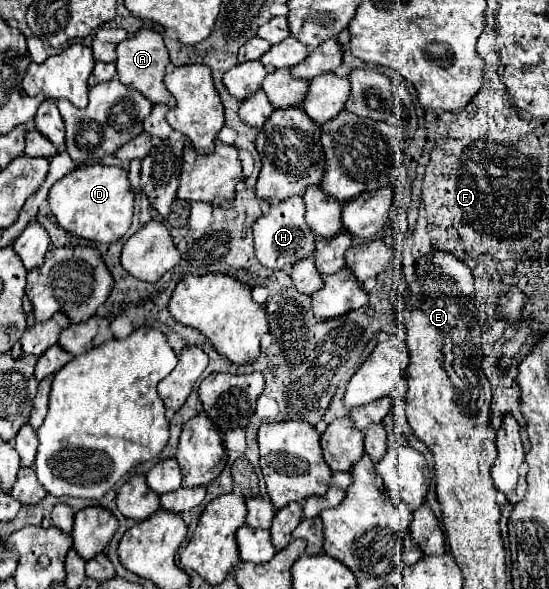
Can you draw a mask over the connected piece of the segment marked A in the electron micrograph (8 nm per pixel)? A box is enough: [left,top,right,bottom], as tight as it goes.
[116,29,176,107]

